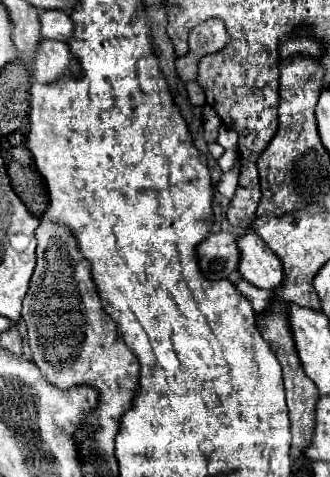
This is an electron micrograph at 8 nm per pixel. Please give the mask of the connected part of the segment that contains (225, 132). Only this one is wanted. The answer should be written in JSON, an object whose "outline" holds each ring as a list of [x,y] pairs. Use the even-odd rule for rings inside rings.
{"outline":[[[221,126],[219,128],[219,144],[223,148],[237,148],[237,132]]]}

